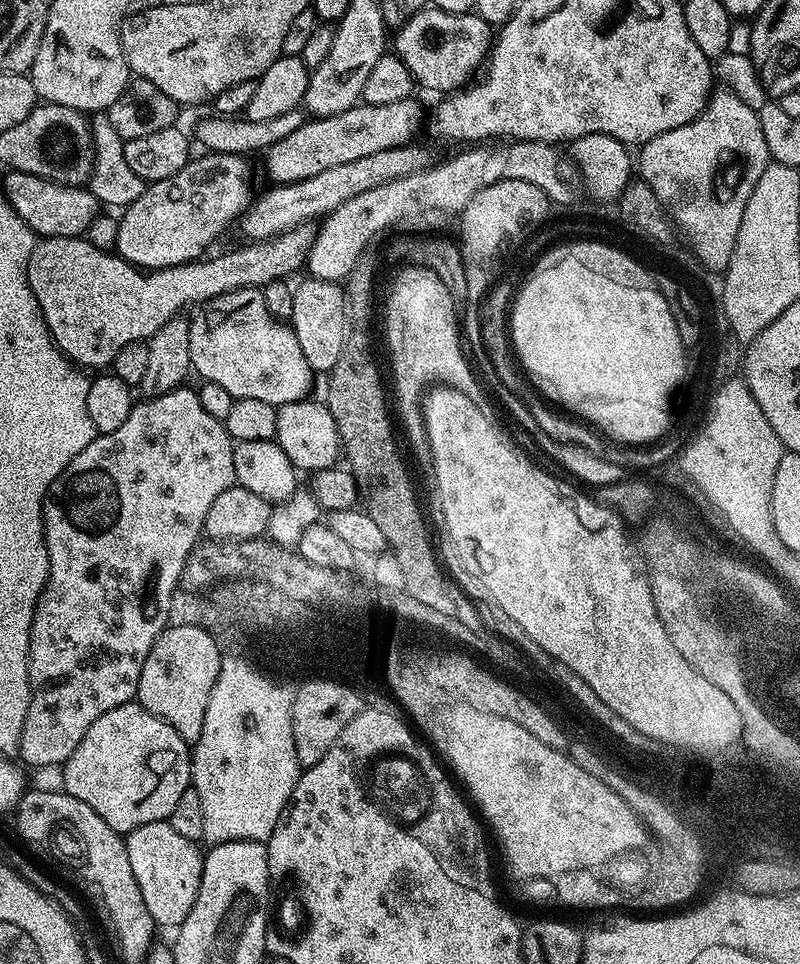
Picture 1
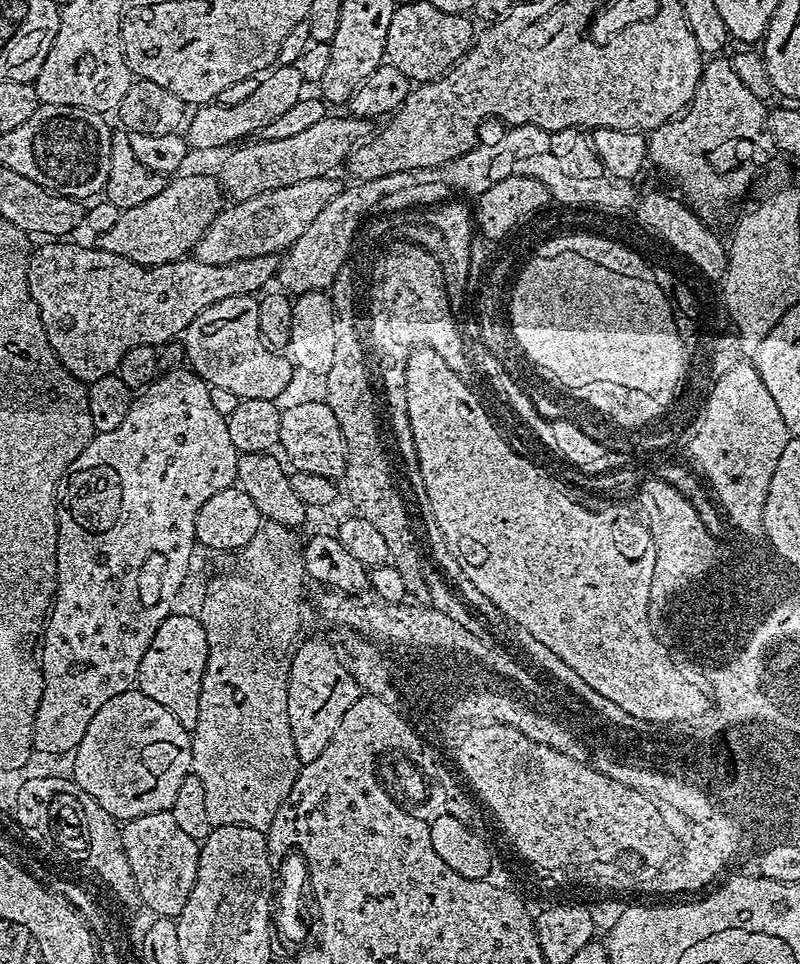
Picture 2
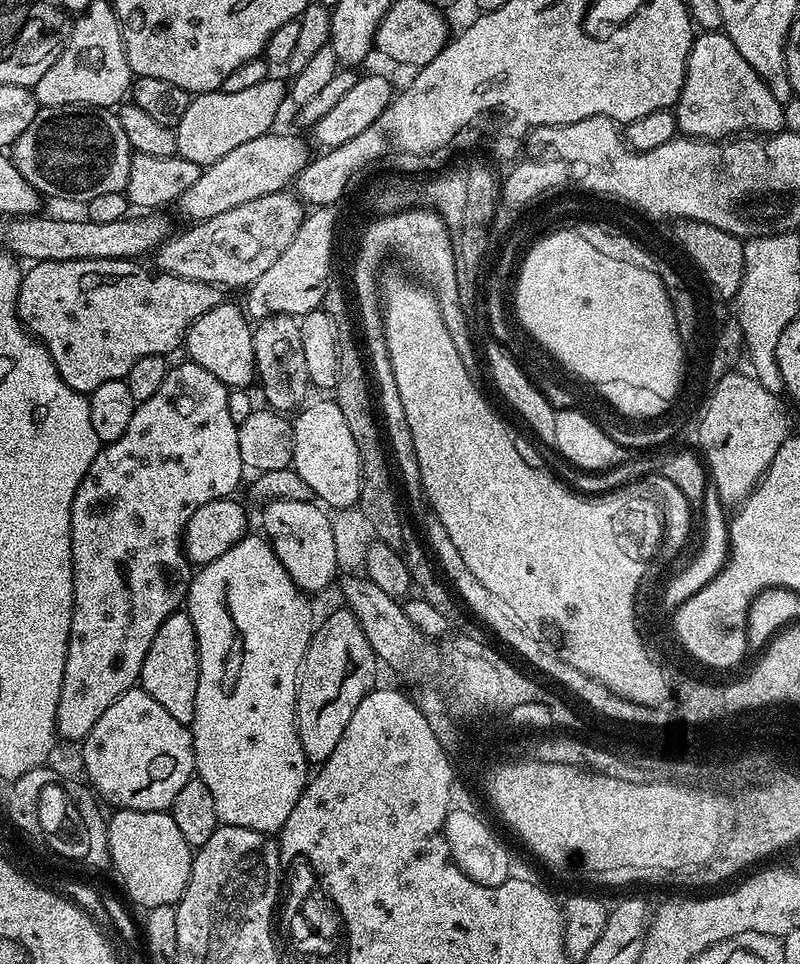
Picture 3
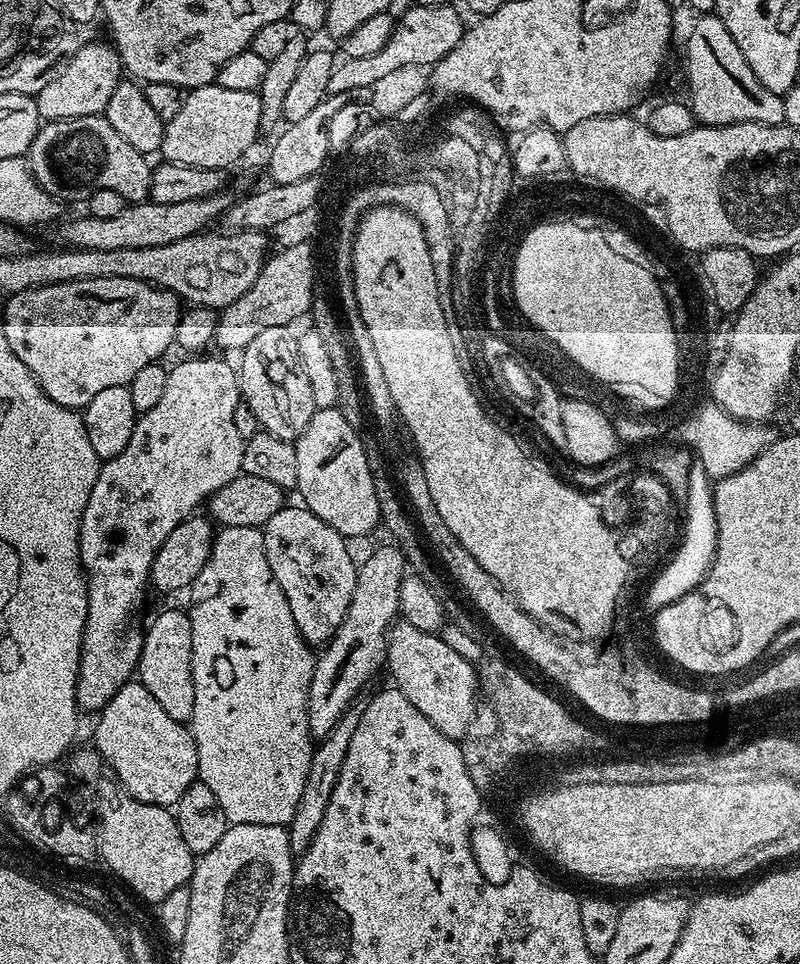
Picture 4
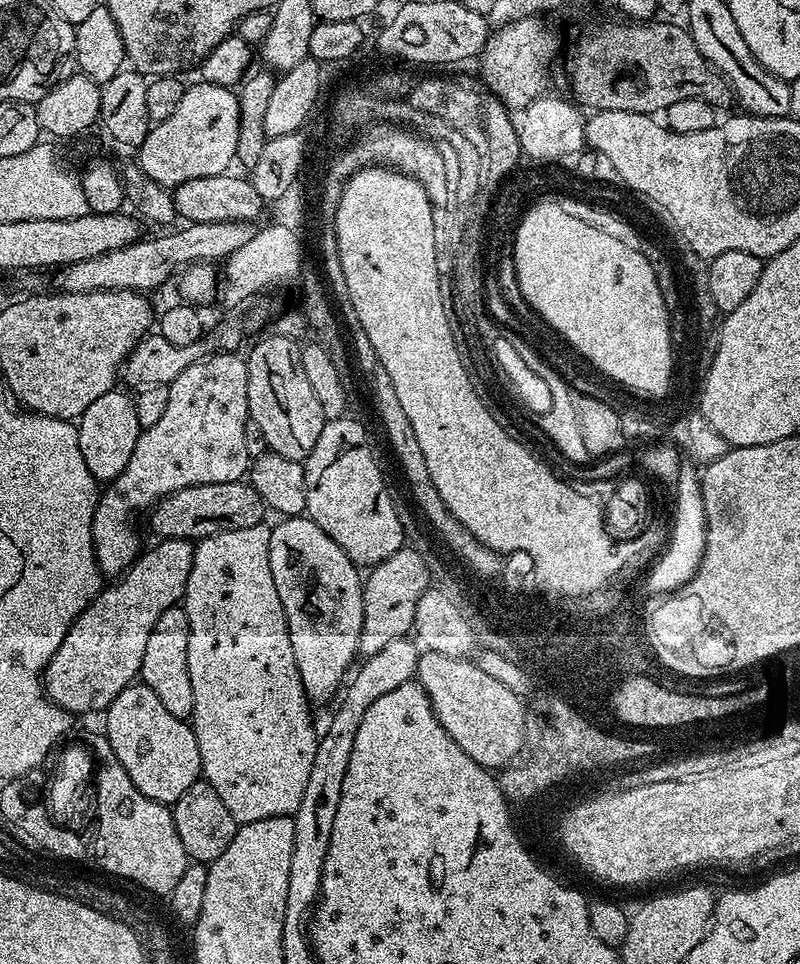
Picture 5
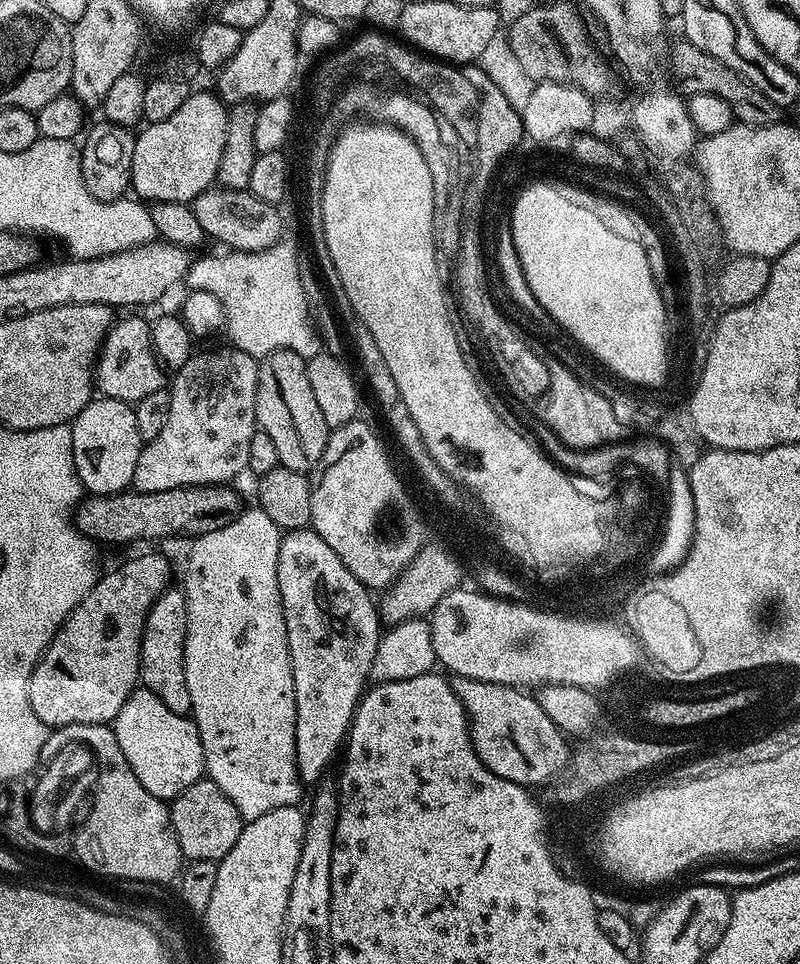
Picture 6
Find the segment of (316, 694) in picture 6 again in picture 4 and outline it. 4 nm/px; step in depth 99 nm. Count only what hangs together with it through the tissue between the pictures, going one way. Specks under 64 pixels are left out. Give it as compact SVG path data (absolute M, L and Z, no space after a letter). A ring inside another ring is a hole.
M303 506L278 510L262 531L270 570L290 602L290 614L294 614L302 638L309 646L327 644L346 618L356 585L358 564L348 553L349 541Z

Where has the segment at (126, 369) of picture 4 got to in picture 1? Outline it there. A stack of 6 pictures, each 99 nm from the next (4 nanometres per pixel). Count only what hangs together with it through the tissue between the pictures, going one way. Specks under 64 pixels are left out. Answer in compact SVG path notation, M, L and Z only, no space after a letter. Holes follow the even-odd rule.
M312 222L299 224L296 228L286 230L281 236L273 236L271 240L248 242L250 244L244 244L241 248L236 248L233 252L228 252L225 256L218 256L214 260L201 258L190 264L179 264L173 268L157 268L148 271L141 270L137 268L135 264L128 263L128 261L119 254L111 254L109 252L98 250L98 246L94 246L87 240L87 238L78 236L45 236L37 239L34 250L30 254L30 262L28 263L28 281L30 282L30 290L34 290L34 298L38 298L38 306L42 310L42 318L46 322L48 332L52 335L52 341L60 347L61 352L72 360L74 364L83 366L85 369L100 368L96 370L104 370L111 365L114 354L118 354L118 350L122 350L122 346L126 346L127 343L134 342L135 340L142 340L145 342L151 340L153 334L160 329L167 320L170 320L173 316L181 313L184 310L182 308L186 304L192 304L198 300L200 300L199 302L207 302L212 300L215 296L233 292L238 288L263 289L264 285L274 282L275 280L291 277L291 272L296 272L299 268L303 269L308 263L308 253L311 252L312 246L315 244L318 235L318 228L315 228L315 226L316 224Z

